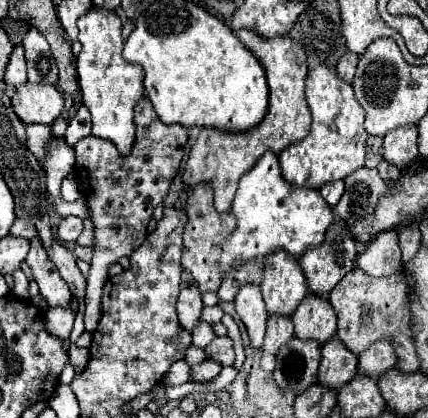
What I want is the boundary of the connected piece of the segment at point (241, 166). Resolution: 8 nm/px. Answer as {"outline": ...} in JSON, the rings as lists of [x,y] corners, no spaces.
{"outline":[[[239,28],[235,34],[255,54],[255,58],[261,62],[265,70],[267,86],[269,86],[269,110],[263,122],[247,132],[237,134],[237,132],[221,132],[215,128],[201,128],[197,142],[191,146],[189,160],[183,172],[181,194],[191,196],[197,184],[209,184],[215,194],[215,210],[219,212],[229,212],[239,178],[245,172],[249,172],[267,150],[279,154],[287,146],[303,140],[311,128],[311,112],[307,110],[307,102],[305,102],[307,62],[305,62],[303,48],[289,36],[265,40],[259,38],[257,34],[251,34],[251,30],[247,28]]]}

